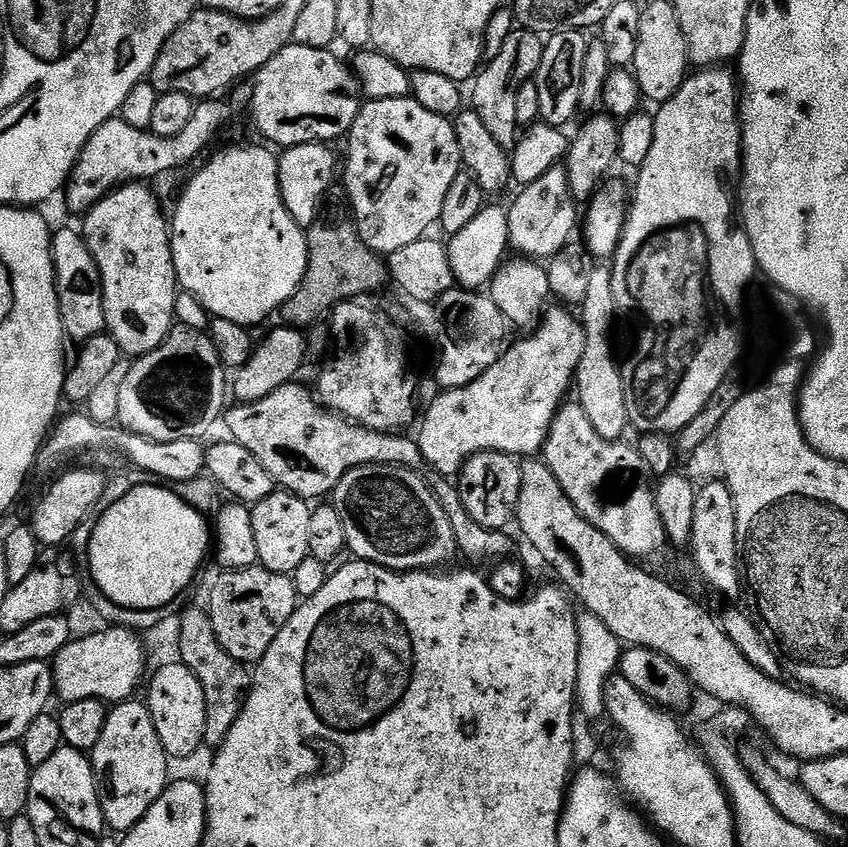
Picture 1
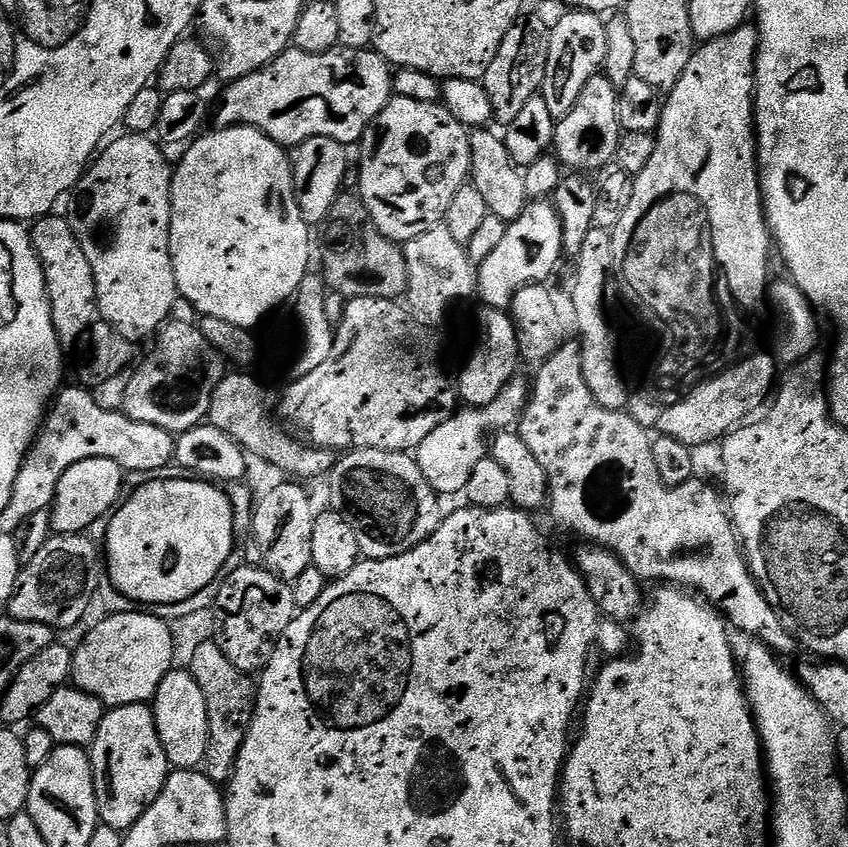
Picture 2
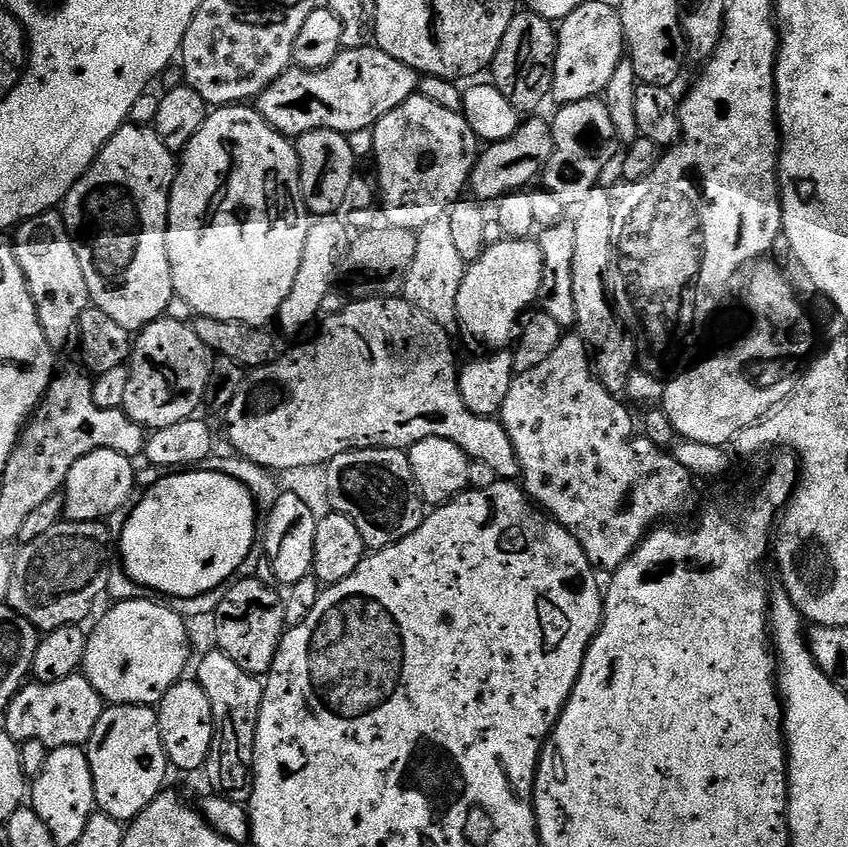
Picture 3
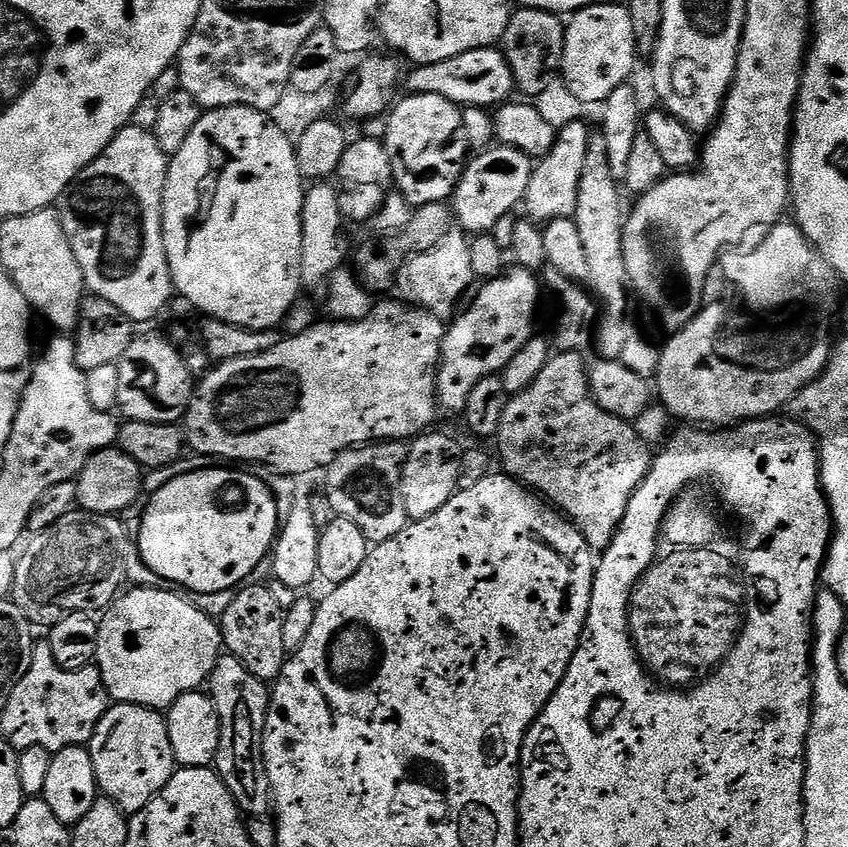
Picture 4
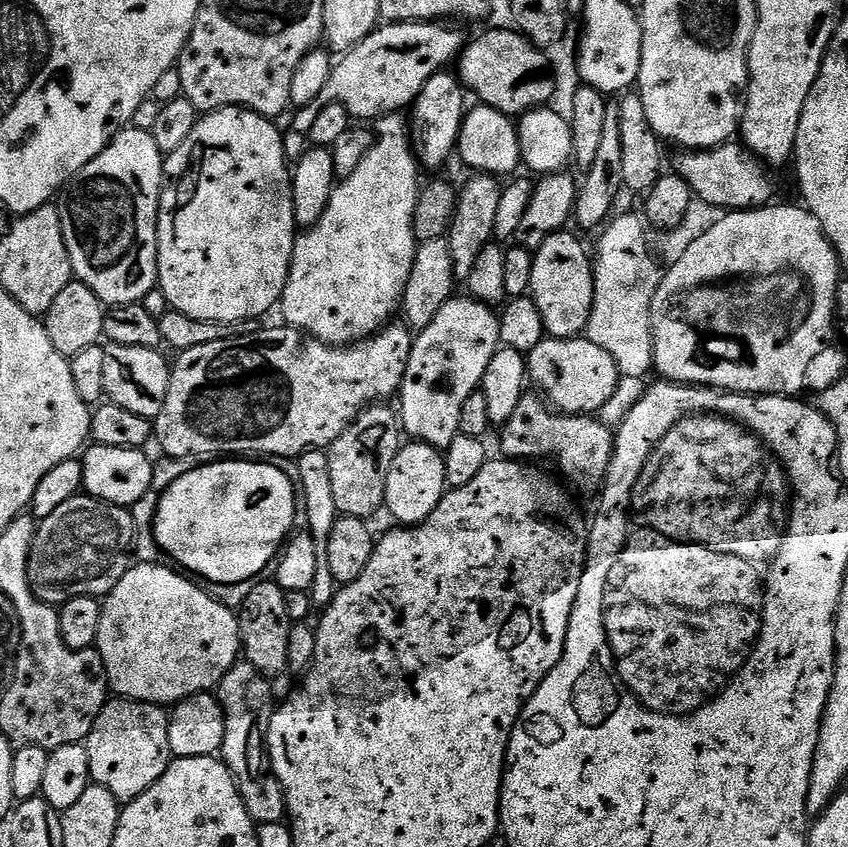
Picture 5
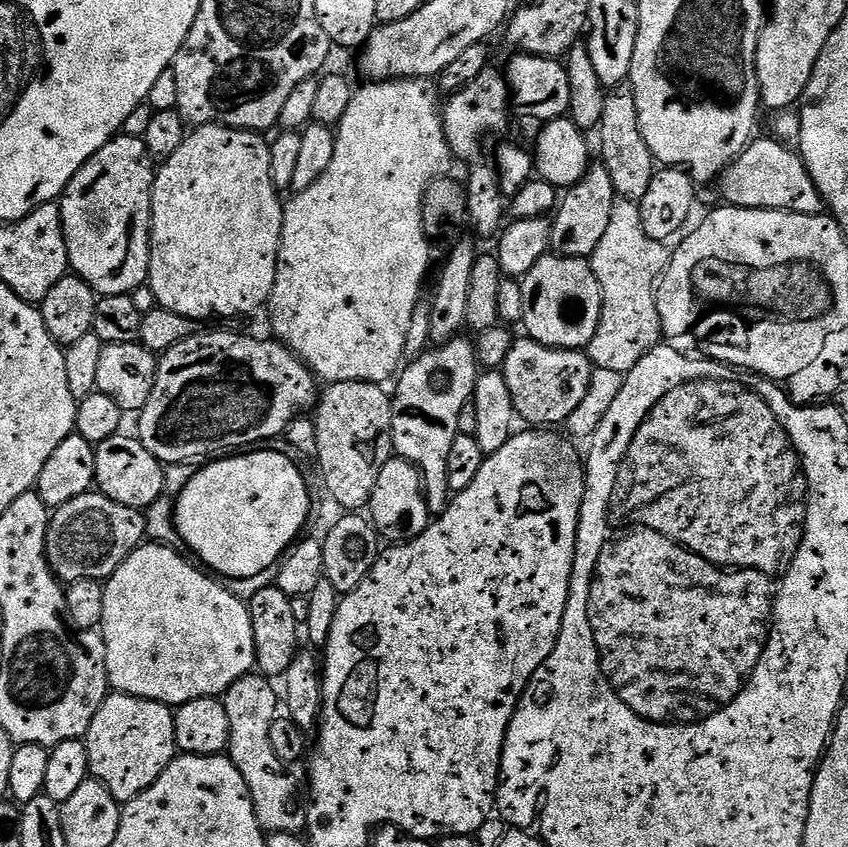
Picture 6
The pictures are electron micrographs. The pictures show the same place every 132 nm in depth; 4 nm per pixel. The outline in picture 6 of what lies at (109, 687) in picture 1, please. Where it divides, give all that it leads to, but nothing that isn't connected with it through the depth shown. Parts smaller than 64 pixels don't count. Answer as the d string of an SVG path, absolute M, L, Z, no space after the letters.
M145 542L140 547L135 548L130 554L130 558L126 558L126 562L122 562L122 566L118 566L116 573L104 584L104 622L102 625L102 635L106 642L106 674L109 685L117 693L146 698L169 706L179 706L194 698L223 697L224 691L230 685L238 682L238 678L249 675L256 668L254 626L250 622L247 603L236 597L231 587L225 586L223 588L219 584L219 582L221 583L219 579L213 578L207 571L201 570L191 559L188 559L189 561L183 560L175 551L177 551L175 547L155 542Z

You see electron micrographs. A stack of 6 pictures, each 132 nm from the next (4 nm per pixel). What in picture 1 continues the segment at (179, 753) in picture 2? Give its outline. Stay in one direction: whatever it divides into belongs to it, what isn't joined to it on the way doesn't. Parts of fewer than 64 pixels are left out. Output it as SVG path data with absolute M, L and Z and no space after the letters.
M182 662L174 666L162 666L151 673L148 684L146 703L150 710L150 718L154 718L154 730L158 730L158 738L164 747L164 753L173 761L184 760L195 754L204 744L206 734L206 694L202 694L202 682L194 678L194 674Z

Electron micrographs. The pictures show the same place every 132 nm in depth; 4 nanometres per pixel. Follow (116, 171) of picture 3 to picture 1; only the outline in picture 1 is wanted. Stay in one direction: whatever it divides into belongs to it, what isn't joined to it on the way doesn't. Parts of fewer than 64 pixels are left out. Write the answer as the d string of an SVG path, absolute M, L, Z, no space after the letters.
M144 182L123 184L83 217L82 231L98 262L104 291L104 326L125 357L150 354L176 320L178 285L172 261L170 220Z

